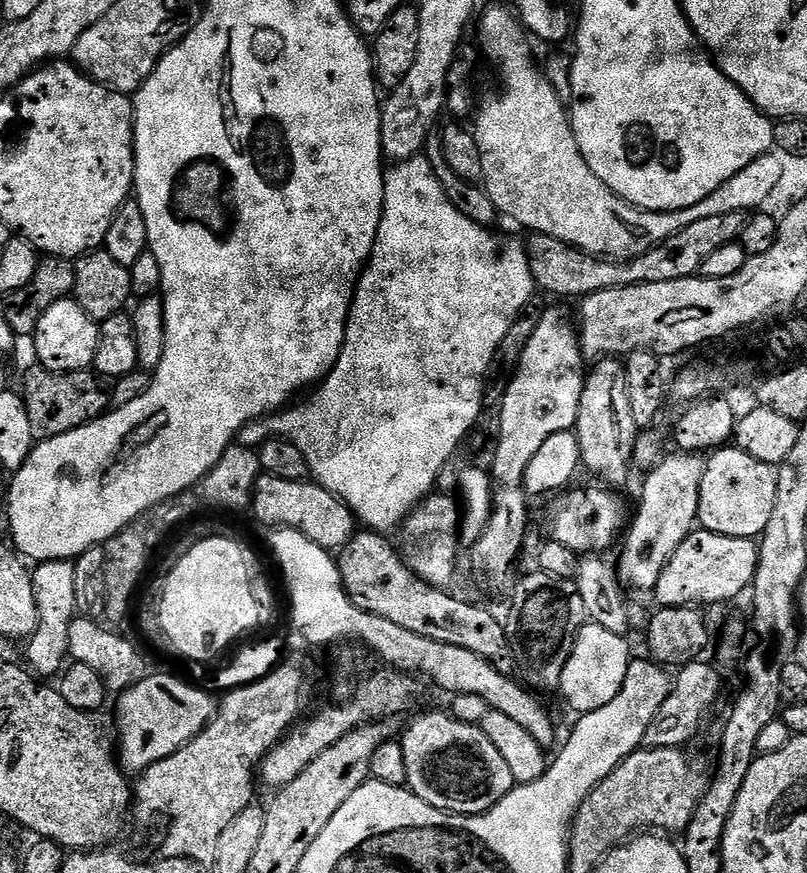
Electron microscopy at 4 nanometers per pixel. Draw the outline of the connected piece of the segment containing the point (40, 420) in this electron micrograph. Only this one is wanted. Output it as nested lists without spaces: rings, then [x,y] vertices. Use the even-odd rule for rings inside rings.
[[[43,366],[35,367],[24,376],[22,395],[30,414],[30,424],[38,438],[61,436],[70,430],[78,430],[109,411],[109,385],[95,371],[51,372]]]

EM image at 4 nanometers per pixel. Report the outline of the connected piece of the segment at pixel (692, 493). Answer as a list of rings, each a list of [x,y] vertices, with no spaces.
[[[672,450],[669,456],[667,453],[660,463],[649,471],[652,473],[645,478],[644,489],[640,492],[640,510],[637,516],[635,513],[633,524],[622,546],[624,553],[620,556],[620,562],[618,561],[620,581],[625,589],[637,588],[640,592],[651,593],[656,587],[660,572],[666,570],[670,558],[674,558],[674,550],[678,550],[678,546],[682,546],[682,542],[686,542],[688,535],[697,527],[700,519],[698,498],[702,490],[702,478],[706,474],[707,465],[708,461],[703,455]]]

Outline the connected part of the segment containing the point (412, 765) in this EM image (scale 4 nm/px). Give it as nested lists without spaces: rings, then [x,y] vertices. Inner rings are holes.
[[[428,712],[402,732],[407,787],[422,802],[456,816],[477,816],[496,805],[517,783],[506,758],[479,723],[457,720],[444,712]]]

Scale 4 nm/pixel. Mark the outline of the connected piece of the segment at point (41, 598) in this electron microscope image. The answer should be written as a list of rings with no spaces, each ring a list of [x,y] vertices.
[[[48,560],[39,563],[32,573],[35,600],[38,602],[40,612],[40,625],[29,639],[28,660],[32,664],[31,669],[37,675],[55,677],[65,667],[69,657],[69,632],[80,610],[76,568],[71,561]]]

